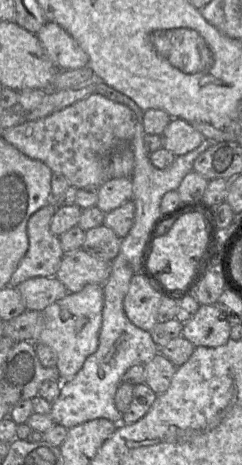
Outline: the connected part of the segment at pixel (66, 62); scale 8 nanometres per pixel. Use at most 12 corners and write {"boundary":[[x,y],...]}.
{"boundary":[[57,23],[36,36],[58,70],[89,65],[87,53]]}

